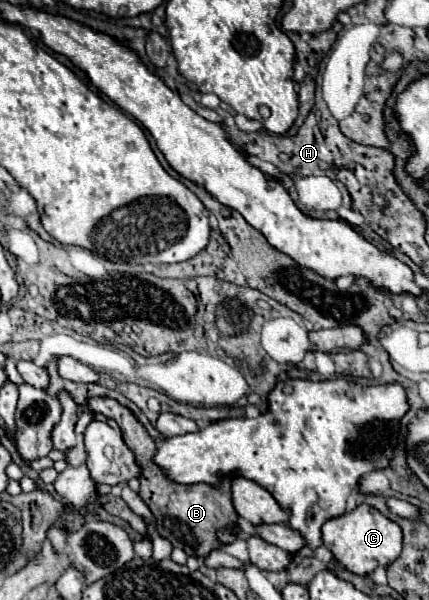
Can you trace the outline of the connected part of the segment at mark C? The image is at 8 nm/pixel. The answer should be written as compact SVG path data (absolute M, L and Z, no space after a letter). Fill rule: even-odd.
M368 504L356 506L352 512L336 516L322 526L322 542L334 554L334 558L354 574L366 576L378 566L388 566L400 556L402 550L402 530L396 522L380 514Z

